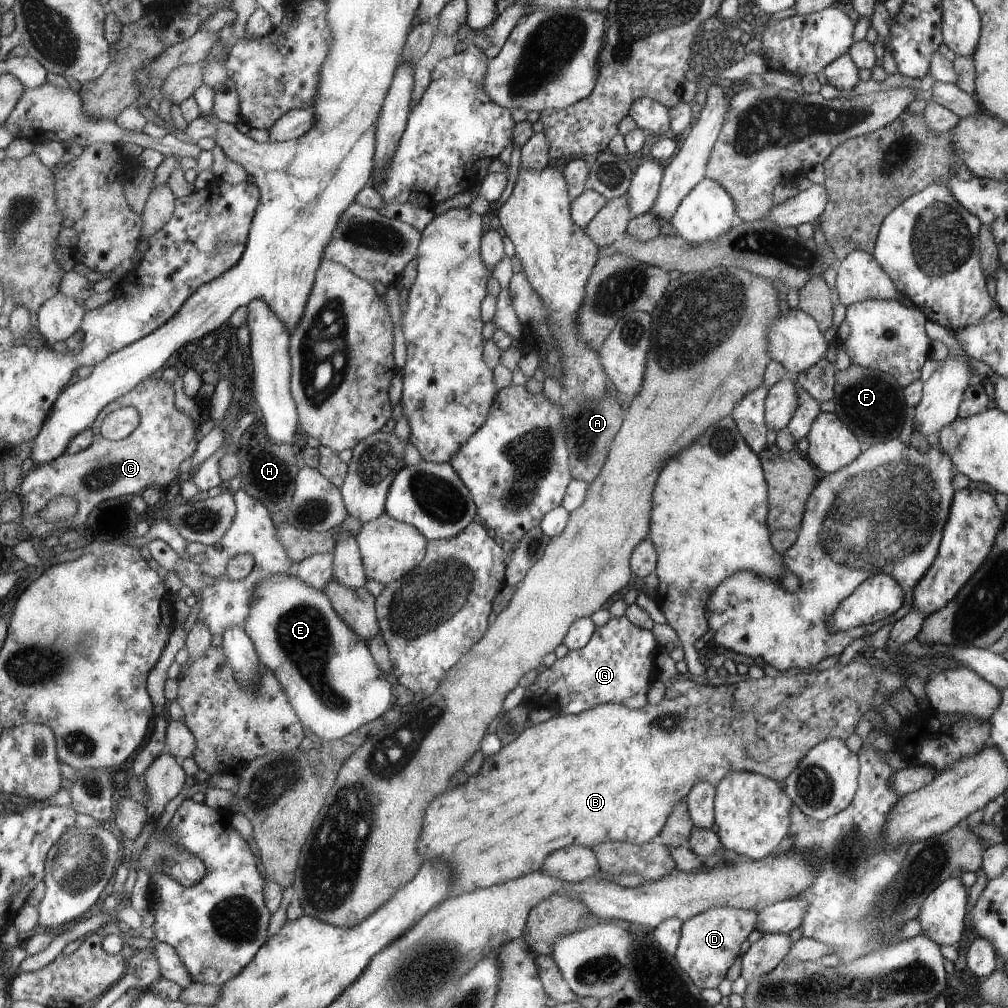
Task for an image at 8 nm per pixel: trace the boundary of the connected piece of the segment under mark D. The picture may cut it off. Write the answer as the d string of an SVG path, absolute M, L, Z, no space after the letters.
M716 907L682 923L679 945L674 955L680 968L699 989L717 988L727 978L727 972L740 956L740 944L756 929L757 916L755 910Z

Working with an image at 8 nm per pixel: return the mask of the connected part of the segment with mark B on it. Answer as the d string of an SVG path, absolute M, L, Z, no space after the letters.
M865 659L864 661L850 661L846 666L836 664L828 670L811 673L810 670L794 676L777 676L746 680L732 684L732 686L709 686L695 683L690 676L681 676L667 684L665 695L657 706L648 703L644 708L631 709L616 703L602 703L586 709L582 713L573 715L554 715L547 721L527 726L523 733L505 744L496 754L488 756L474 776L470 776L462 786L448 790L446 794L438 794L434 798L434 806L426 810L426 834L422 834L418 848L426 859L444 859L453 863L453 870L457 871L457 880L453 882L453 890L449 896L458 896L472 892L474 889L483 889L517 879L518 877L540 870L545 858L550 852L570 845L593 847L604 841L624 841L641 845L654 840L664 828L668 816L676 808L677 802L688 797L698 781L708 781L713 785L729 776L734 771L750 771L766 775L775 781L784 781L800 764L813 746L830 737L838 737L843 741L856 730L863 714L871 706L881 710L880 705L888 703L892 694L898 689L906 688L904 680L899 674L893 674L881 666Z

